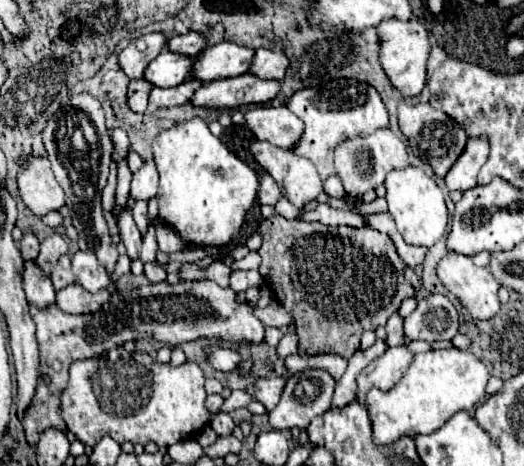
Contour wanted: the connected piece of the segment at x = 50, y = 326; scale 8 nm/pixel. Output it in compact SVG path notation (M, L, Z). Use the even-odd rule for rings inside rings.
M164 280L158 284L138 286L130 290L116 288L112 290L110 300L98 312L80 316L64 314L54 304L46 308L30 304L30 316L36 324L36 338L40 346L40 378L36 386L36 396L22 420L26 440L30 446L36 446L40 434L48 428L56 428L60 432L66 430L66 424L60 416L60 396L66 390L68 366L72 364L72 360L100 356L110 348L122 346L126 340L140 338L154 338L170 346L196 340L202 336L226 342L238 342L242 338L248 342L264 340L262 324L252 314L252 310L246 304L236 302L236 294L232 288L222 288L212 280L178 282L176 286ZM250 328L254 328L256 332L250 332Z

